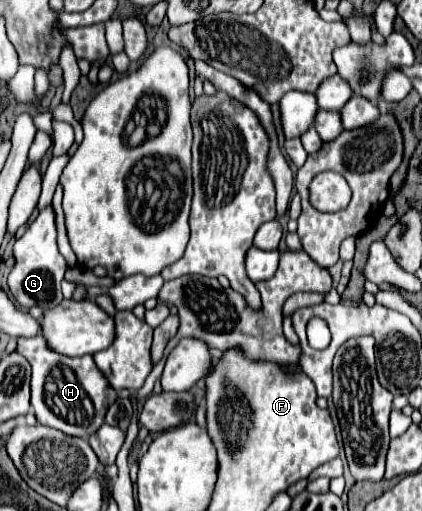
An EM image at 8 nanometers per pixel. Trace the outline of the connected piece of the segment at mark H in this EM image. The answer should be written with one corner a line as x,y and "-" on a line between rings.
41,336
17,338
17,352
25,356
31,364
31,406
41,424
57,428
67,436
77,436
85,440
101,428
107,408
115,402
117,394
113,392
105,376
101,376
101,370
95,366
91,356
61,356
57,352
51,352

